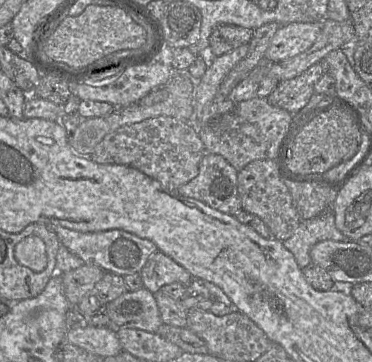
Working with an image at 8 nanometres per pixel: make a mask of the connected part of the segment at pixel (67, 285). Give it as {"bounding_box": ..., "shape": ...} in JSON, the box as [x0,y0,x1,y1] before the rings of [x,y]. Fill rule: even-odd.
{"bounding_box":[61,264,105,306],"shape":[[[88,264],[63,272],[61,274],[63,291],[71,306],[77,306],[105,273],[100,267]]]}

